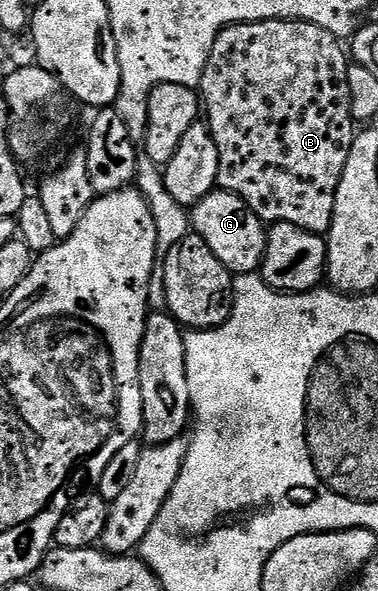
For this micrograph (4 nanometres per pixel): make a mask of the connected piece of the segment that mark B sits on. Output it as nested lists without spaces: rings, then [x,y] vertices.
[[[259,20],[249,24],[229,24],[218,34],[212,47],[210,58],[204,67],[200,79],[199,93],[202,97],[202,108],[206,113],[208,131],[214,138],[214,146],[218,146],[218,178],[217,185],[223,191],[233,192],[259,220],[265,225],[290,222],[294,226],[302,226],[302,230],[326,234],[334,218],[334,202],[338,194],[338,182],[342,182],[342,170],[346,170],[346,158],[350,158],[352,143],[358,135],[357,121],[352,119],[350,110],[350,82],[348,81],[349,53],[341,41],[322,26],[314,26],[305,20]]]

